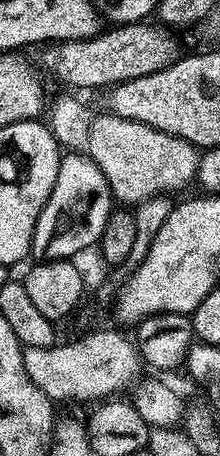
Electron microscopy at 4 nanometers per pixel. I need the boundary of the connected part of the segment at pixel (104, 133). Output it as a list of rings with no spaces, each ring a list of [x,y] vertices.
[[[68,95],[72,96],[60,96],[53,104],[51,101],[46,112],[46,123],[52,129],[54,138],[60,143],[61,149],[72,154],[88,156],[96,163],[98,170],[106,174],[106,182],[110,186],[112,195],[121,205],[135,206],[143,200],[155,200],[165,194],[172,194],[168,192],[180,192],[191,180],[197,179],[201,153],[190,142],[166,134],[162,130],[154,130],[142,122],[118,118],[107,110],[100,110],[100,113],[95,116],[76,97],[79,95]]]

